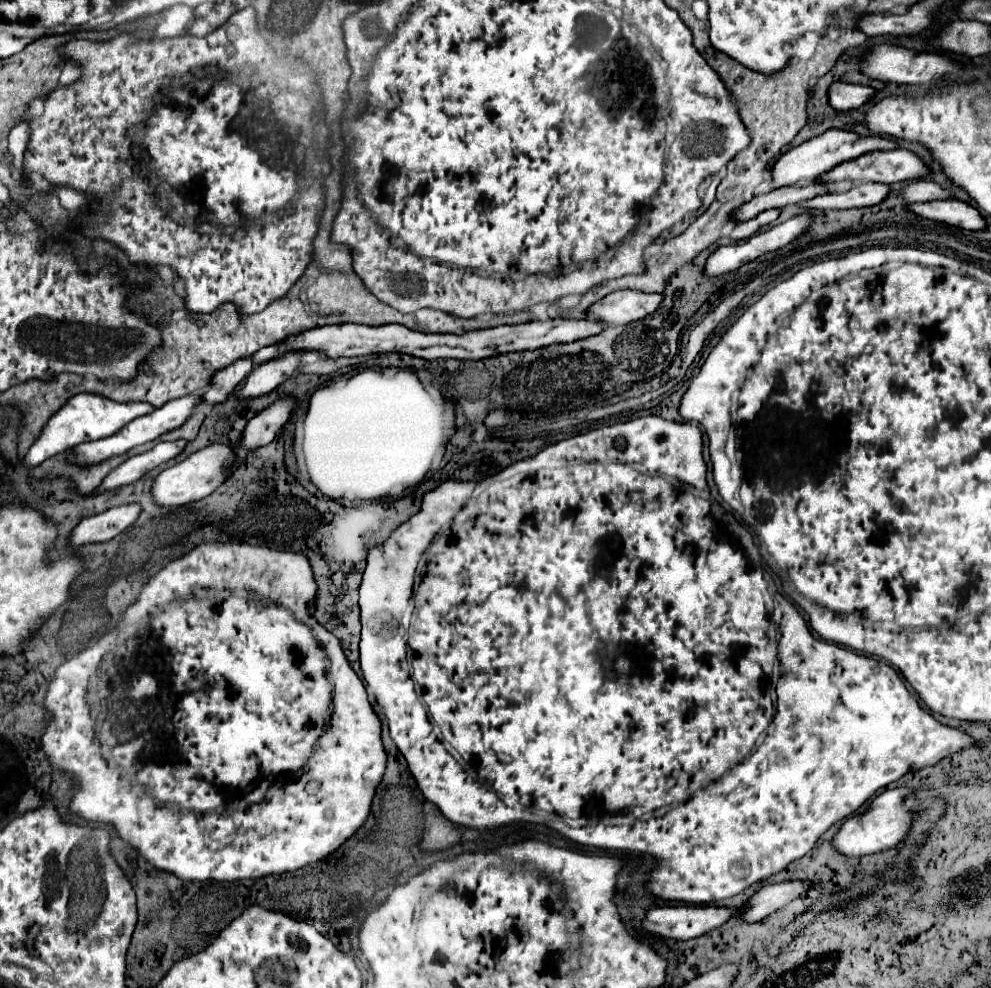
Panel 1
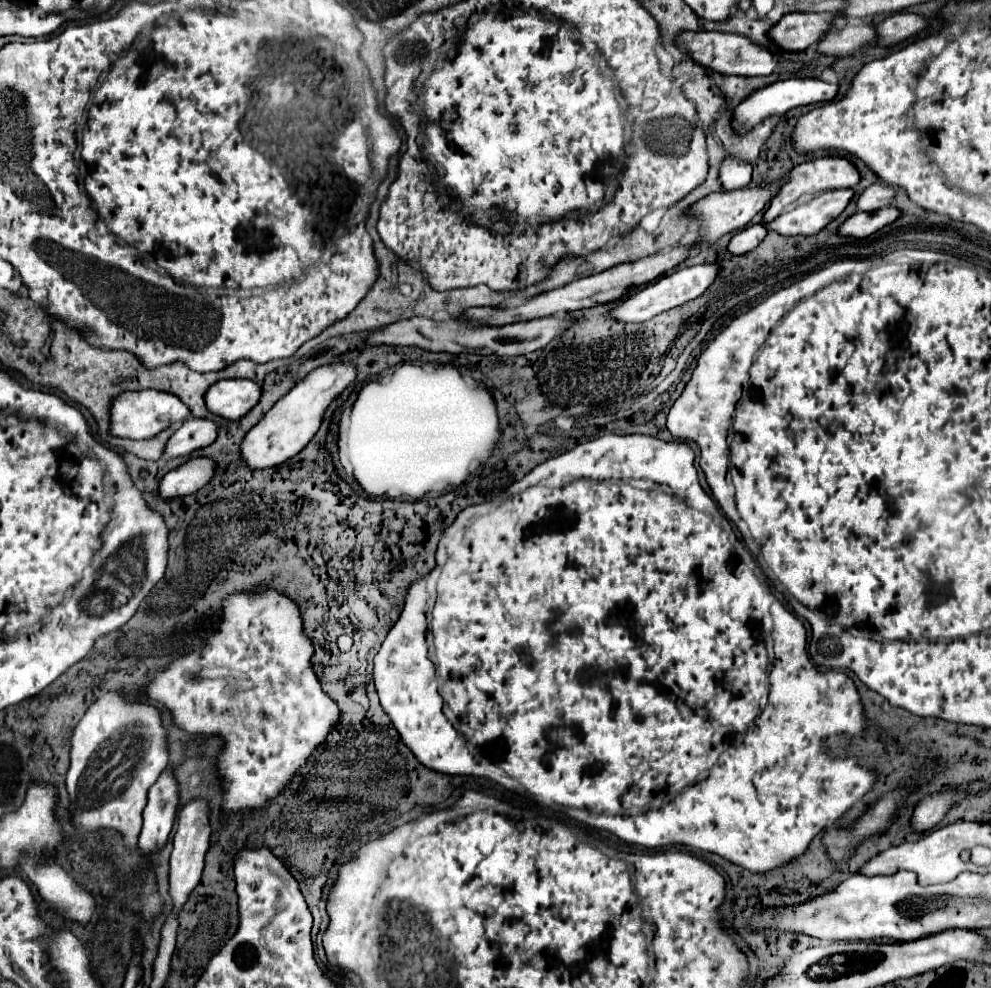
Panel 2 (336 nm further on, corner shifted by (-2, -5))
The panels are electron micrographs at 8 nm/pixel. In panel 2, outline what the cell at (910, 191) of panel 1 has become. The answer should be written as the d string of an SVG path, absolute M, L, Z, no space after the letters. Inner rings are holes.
M872 184L870 188L864 190L864 194L858 200L858 210L862 212L874 212L880 208L890 206L890 202L894 200L894 188L886 186L886 184Z

